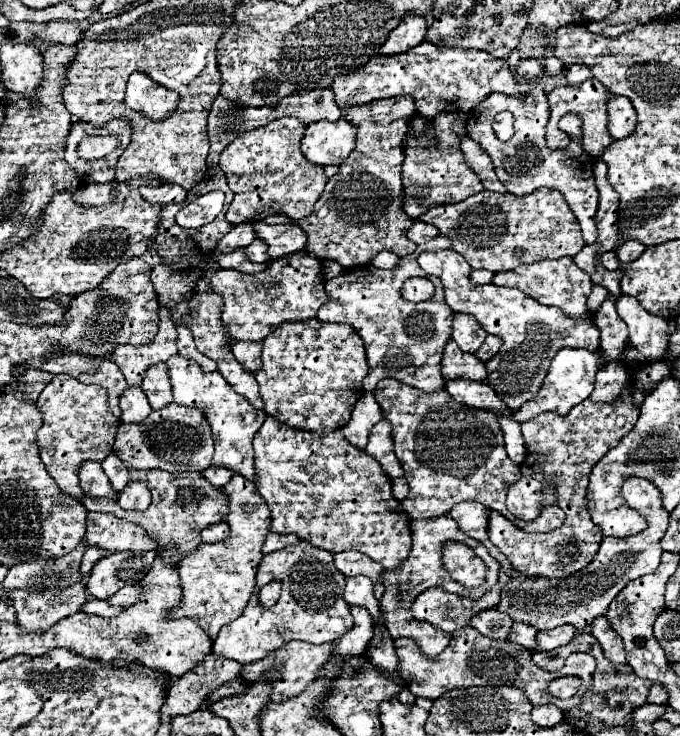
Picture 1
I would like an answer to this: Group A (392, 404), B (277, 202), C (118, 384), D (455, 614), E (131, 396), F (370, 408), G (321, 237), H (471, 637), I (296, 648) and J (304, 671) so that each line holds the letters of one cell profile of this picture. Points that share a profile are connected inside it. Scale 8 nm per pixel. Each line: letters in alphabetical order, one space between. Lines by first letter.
A
B
C
D
E
F
G
H
I J

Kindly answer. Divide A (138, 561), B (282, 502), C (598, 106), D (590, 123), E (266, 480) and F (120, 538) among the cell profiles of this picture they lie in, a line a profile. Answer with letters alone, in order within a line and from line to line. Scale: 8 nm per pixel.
A
B E
C D
F

